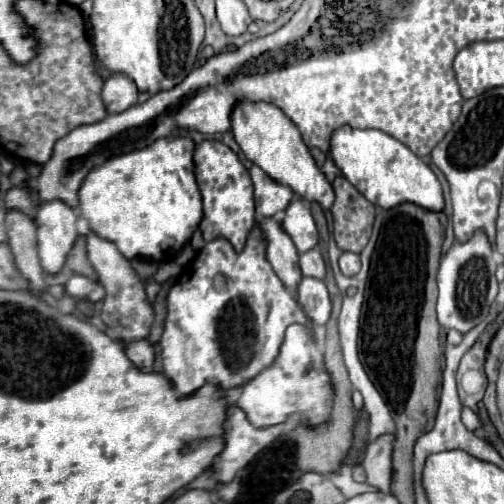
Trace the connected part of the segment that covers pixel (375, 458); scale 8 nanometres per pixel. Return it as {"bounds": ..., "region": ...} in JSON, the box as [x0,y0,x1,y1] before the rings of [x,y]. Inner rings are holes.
{"bounds":[367,434,393,492],"region":[[[385,434],[367,446],[367,484],[389,492],[391,484],[391,442],[393,434]]]}

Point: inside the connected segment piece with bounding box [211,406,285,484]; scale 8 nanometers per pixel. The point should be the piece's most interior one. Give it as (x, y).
(243, 441)

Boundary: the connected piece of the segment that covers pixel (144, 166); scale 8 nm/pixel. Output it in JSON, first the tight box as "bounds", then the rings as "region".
{"bounds":[79,138,203,262],"region":[[[161,138],[147,148],[109,158],[105,164],[93,168],[79,188],[81,216],[97,236],[111,240],[127,260],[137,256],[157,262],[173,260],[191,240],[203,216],[201,192],[193,174],[193,150],[195,144],[191,138]]]}

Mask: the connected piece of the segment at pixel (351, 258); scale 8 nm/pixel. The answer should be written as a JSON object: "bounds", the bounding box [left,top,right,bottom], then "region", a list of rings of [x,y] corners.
{"bounds":[339,252,361,276],"region":[[[343,252],[341,258],[339,258],[339,268],[345,276],[355,276],[361,268],[361,262],[359,262],[359,254],[355,252]]]}

